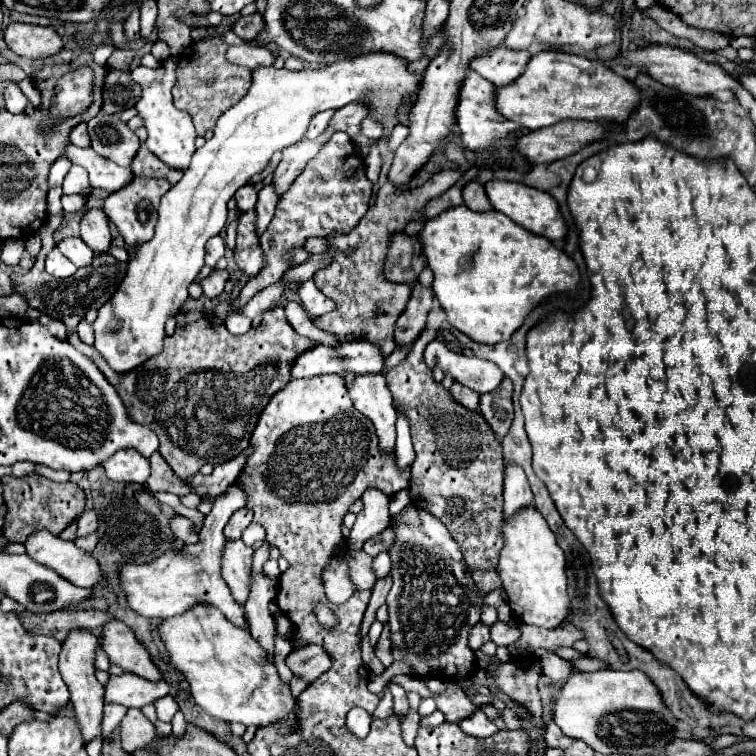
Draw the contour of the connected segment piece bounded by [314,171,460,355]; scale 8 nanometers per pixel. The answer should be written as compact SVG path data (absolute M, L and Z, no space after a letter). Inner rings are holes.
M440 171L418 189L396 189L392 187L392 183L386 183L384 187L380 187L374 207L368 209L368 213L360 219L360 223L350 233L332 233L328 237L330 253L334 253L334 261L332 265L328 265L326 269L320 269L314 275L314 283L326 297L330 297L336 303L336 311L316 319L314 321L316 327L338 333L338 335L368 331L368 335L364 337L380 345L384 355L390 355L394 351L396 347L394 325L400 313L406 309L406 303L410 299L410 287L404 283L384 281L384 277L380 275L380 265L386 257L388 237L392 235L392 231L394 233L402 231L408 221L424 219L420 209L430 199L440 197L458 179L460 179L460 171ZM346 249L354 249L354 253L350 257L344 257L342 251Z

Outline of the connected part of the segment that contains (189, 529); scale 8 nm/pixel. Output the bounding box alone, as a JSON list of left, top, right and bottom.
[172,515,198,545]

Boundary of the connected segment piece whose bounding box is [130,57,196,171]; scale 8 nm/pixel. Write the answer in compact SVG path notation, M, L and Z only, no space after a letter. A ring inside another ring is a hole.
M170 57L160 69L148 69L148 67L136 67L130 71L134 81L142 87L142 99L136 103L136 109L140 113L140 117L144 119L144 127L148 129L148 139L146 139L146 147L150 149L150 153L154 153L158 159L162 159L162 163L166 163L168 167L176 169L176 171L184 171L190 165L190 159L196 151L194 139L196 139L196 131L192 125L192 119L186 111L180 111L172 105L172 87L176 81L176 59Z

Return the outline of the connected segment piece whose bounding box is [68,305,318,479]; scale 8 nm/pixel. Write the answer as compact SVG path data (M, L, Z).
M282 305L266 311L262 317L262 323L244 335L232 335L226 329L226 325L216 317L214 319L204 317L192 325L186 325L186 323L176 325L174 335L172 337L166 335L164 349L160 355L148 359L144 365L124 375L116 373L104 361L104 357L94 347L84 345L76 333L70 335L68 341L98 365L98 369L104 373L108 383L122 397L122 403L126 405L130 419L134 423L146 425L158 435L160 439L158 453L182 479L188 479L190 475L194 475L204 463L218 465L240 455L240 451L244 451L250 445L252 431L256 429L260 411L264 411L264 407L268 405L268 399L272 399L272 395L276 395L276 391L280 391L292 379L290 377L292 359L296 359L300 351L308 351L308 347L318 345L316 341L310 341L292 329L292 325L284 315Z

